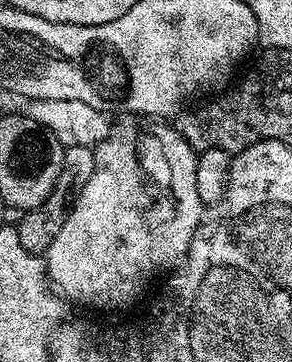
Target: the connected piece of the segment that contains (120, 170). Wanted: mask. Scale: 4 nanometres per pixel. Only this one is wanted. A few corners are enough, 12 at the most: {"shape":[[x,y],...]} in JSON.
{"shape":[[93,147],[44,255],[67,303],[126,310],[185,258],[198,154]]}

